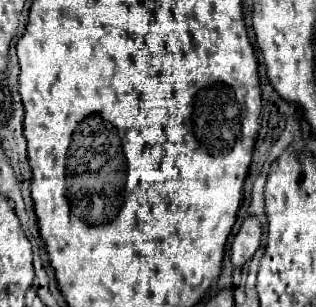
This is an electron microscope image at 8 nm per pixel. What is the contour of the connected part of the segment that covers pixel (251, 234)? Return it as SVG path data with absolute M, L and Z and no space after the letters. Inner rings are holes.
M246 219L240 227L240 233L234 237L230 249L230 261L234 269L242 269L252 259L260 245L260 237L262 237L260 223L256 219Z

